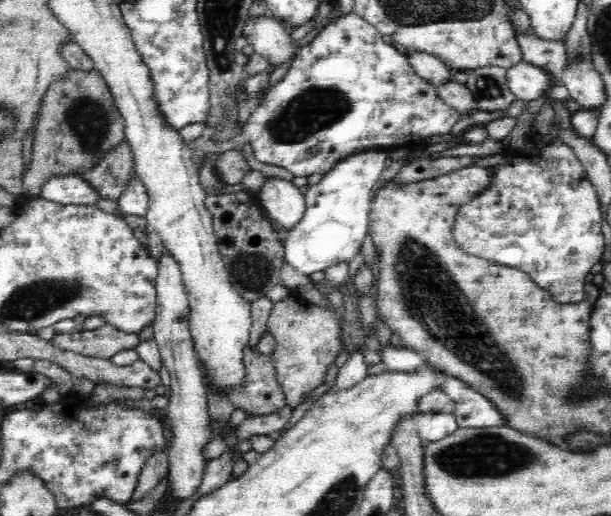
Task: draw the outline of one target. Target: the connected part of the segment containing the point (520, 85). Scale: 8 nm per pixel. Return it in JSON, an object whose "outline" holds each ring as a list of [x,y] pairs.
{"outline":[[[525,61],[505,71],[505,83],[516,99],[526,103],[543,95],[549,89],[549,74]]]}

